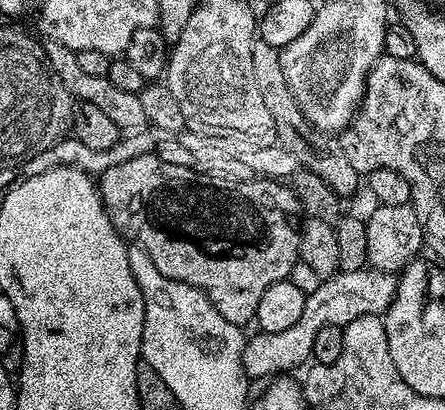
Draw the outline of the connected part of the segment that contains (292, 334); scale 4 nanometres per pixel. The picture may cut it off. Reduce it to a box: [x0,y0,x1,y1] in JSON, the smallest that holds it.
[243,266,372,380]

